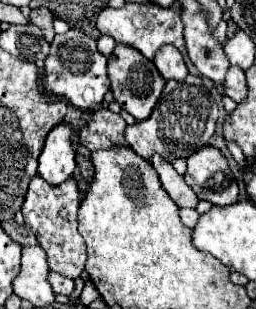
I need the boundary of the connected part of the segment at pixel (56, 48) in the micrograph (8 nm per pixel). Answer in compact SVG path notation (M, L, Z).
M70 29L64 35L56 35L54 41L50 43L50 53L44 63L46 67L42 83L46 91L64 97L70 105L82 111L92 111L94 107L98 107L104 99L104 93L110 89L106 73L106 57L96 49L96 39L78 29Z

